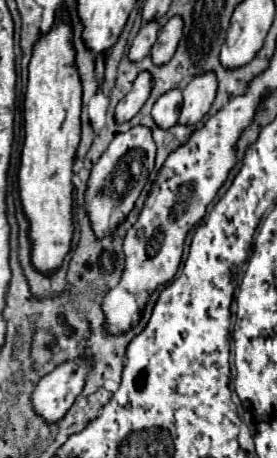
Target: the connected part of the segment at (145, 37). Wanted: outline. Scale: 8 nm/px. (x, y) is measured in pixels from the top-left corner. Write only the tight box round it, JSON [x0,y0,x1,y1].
[130,20,160,60]

